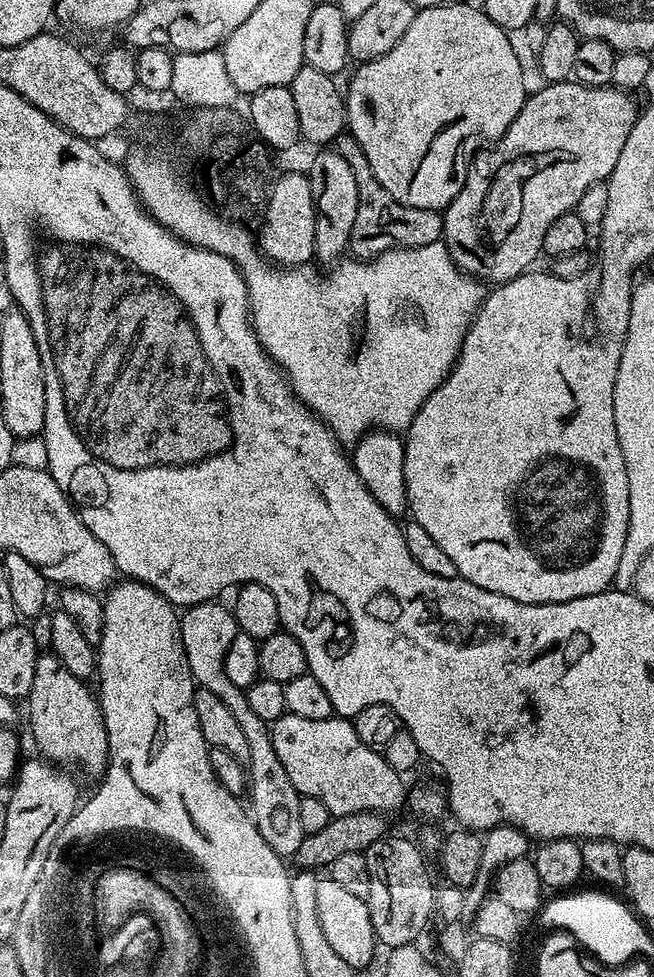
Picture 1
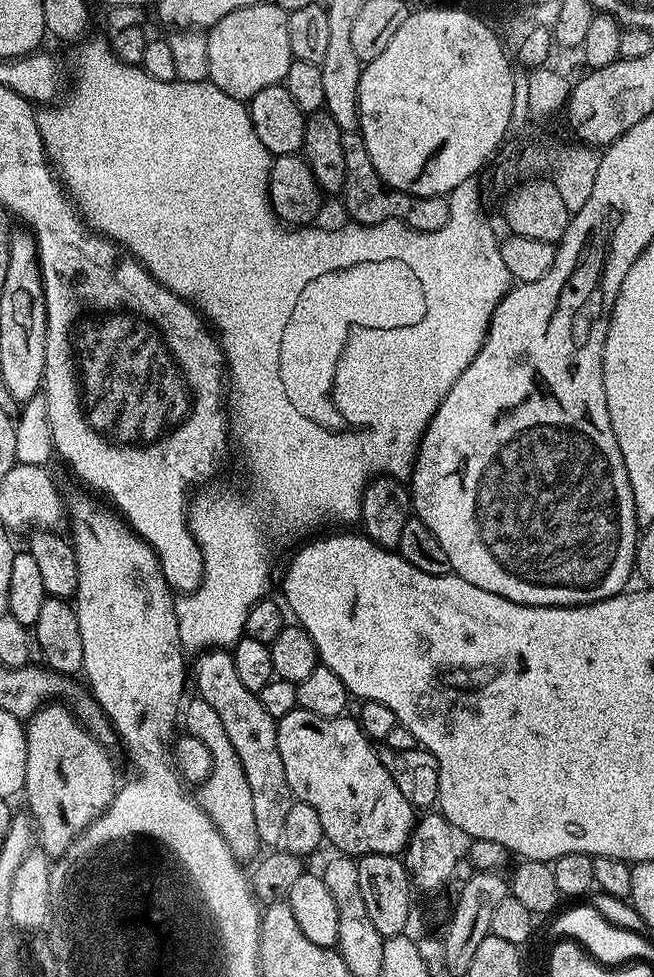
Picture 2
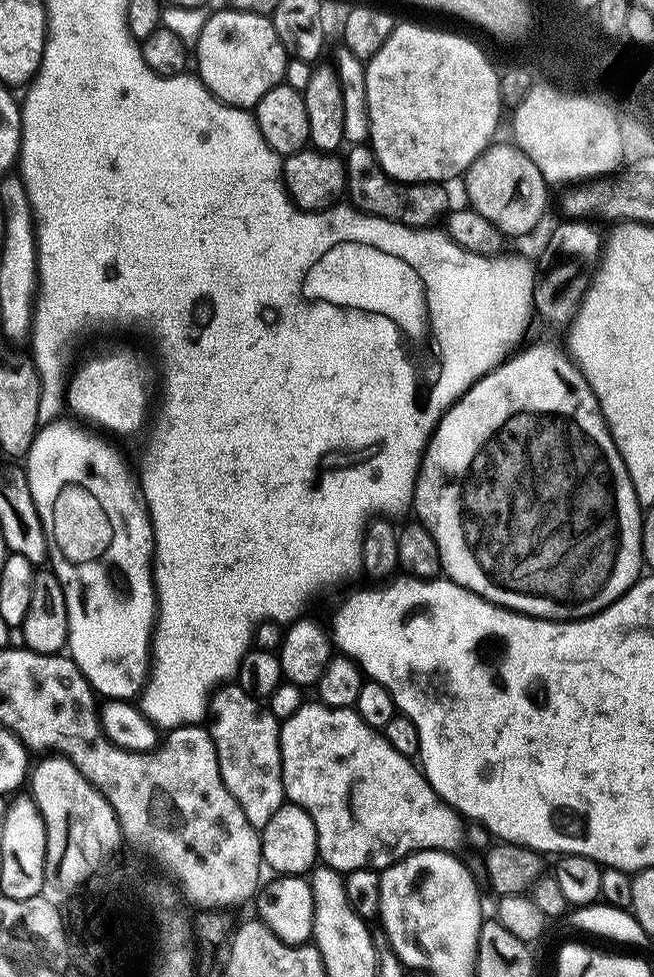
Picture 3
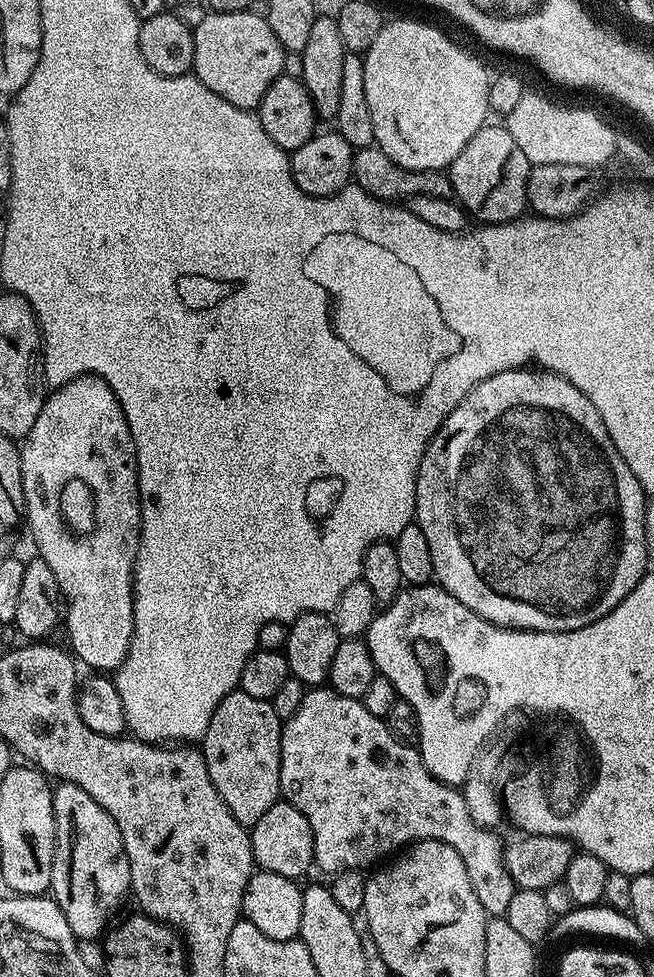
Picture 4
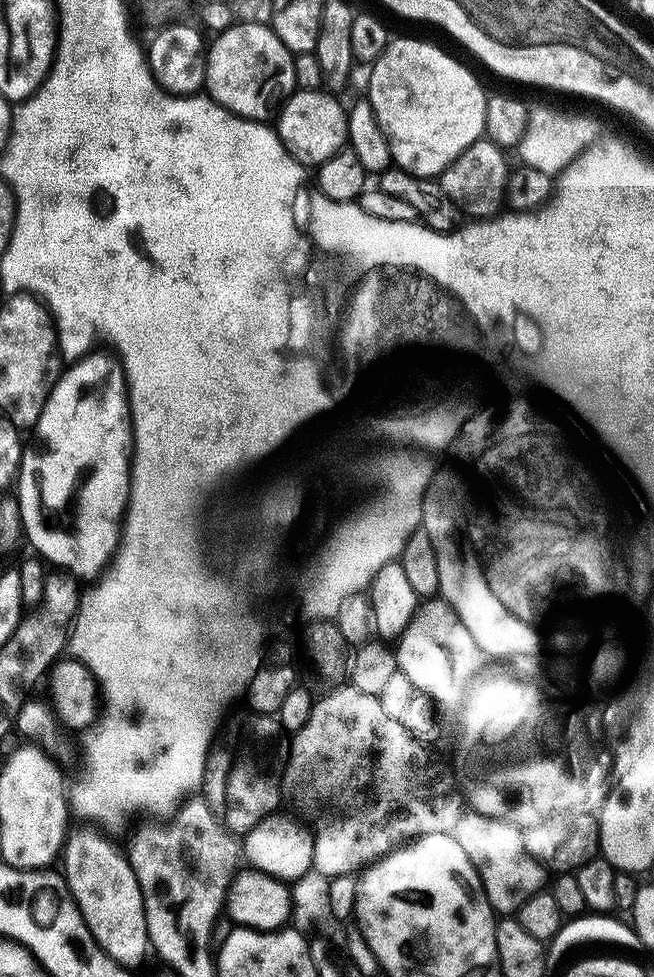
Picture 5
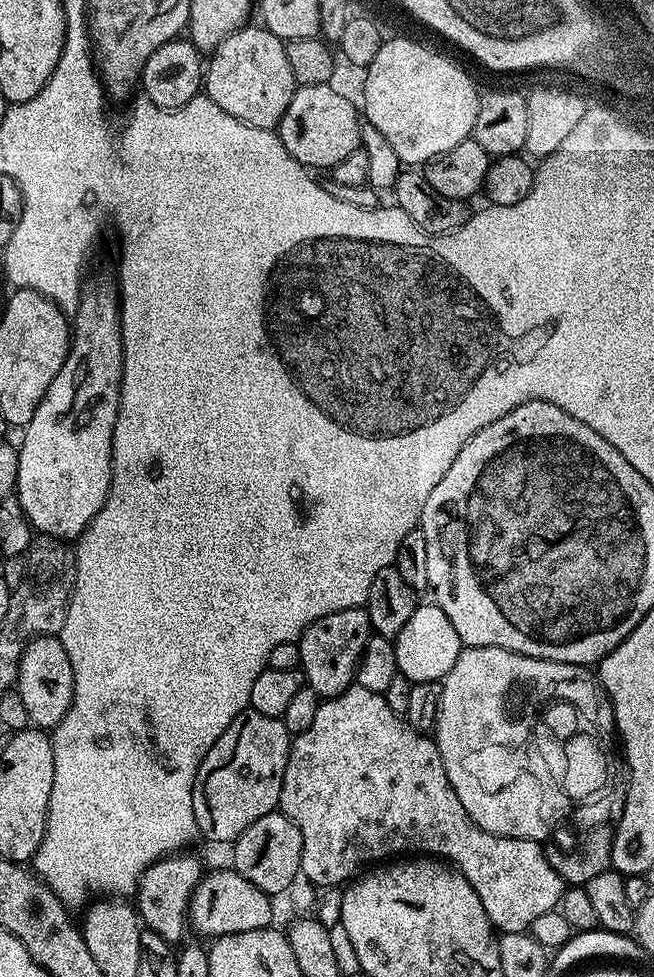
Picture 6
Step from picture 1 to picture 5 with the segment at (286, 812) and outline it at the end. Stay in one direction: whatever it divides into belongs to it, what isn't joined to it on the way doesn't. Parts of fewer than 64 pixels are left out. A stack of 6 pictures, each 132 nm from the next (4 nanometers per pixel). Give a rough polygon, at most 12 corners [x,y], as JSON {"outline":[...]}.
{"outline":[[233,715],[203,799],[233,834],[279,809],[290,747],[275,715]]}

